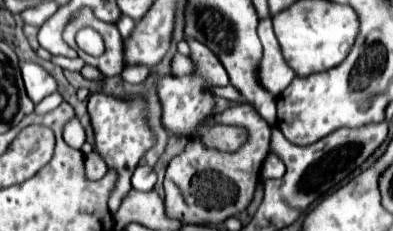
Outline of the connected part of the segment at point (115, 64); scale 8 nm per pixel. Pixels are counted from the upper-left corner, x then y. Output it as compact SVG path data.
M104 25L104 29L98 29L98 33L102 35L104 43L106 43L106 51L104 55L100 57L90 57L88 53L84 53L76 41L74 41L74 35L64 35L64 41L78 51L78 57L84 59L84 63L90 63L94 67L98 67L104 75L120 75L124 65L126 65L126 59L124 59L124 39L120 37L118 29L114 25Z

